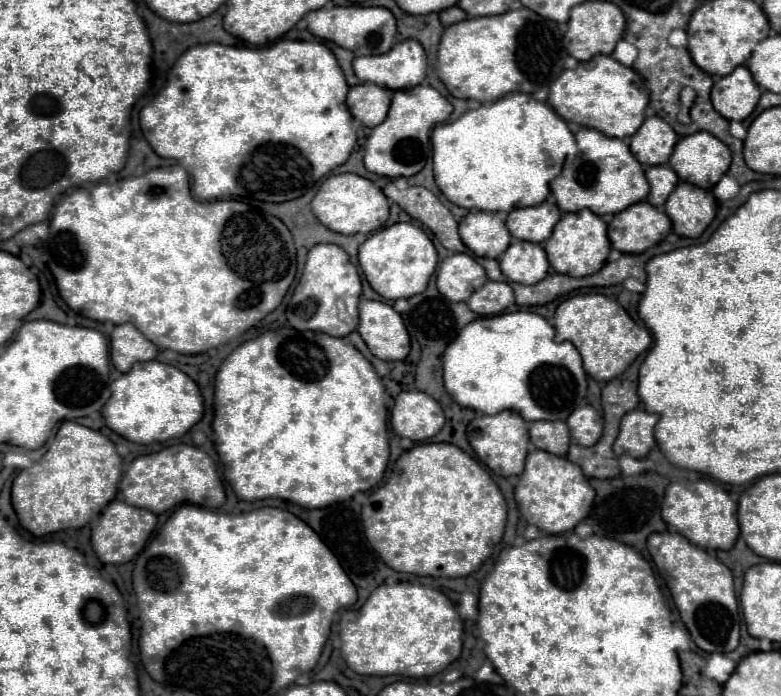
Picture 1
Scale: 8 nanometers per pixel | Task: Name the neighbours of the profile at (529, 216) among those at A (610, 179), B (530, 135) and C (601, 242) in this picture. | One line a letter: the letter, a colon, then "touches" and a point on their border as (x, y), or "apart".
A: touches (557, 204)
B: touches (527, 206)
C: touches (553, 228)

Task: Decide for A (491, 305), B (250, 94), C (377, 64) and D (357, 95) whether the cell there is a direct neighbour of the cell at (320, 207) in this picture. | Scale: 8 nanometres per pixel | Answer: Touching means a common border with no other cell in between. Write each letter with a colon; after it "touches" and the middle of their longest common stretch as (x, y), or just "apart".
A: apart
B: touches (325, 177)
C: apart
D: apart

